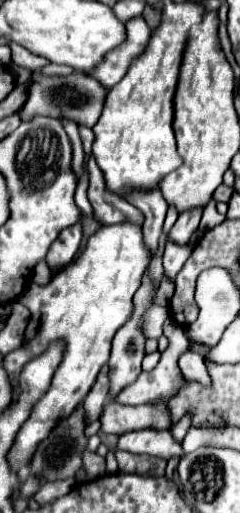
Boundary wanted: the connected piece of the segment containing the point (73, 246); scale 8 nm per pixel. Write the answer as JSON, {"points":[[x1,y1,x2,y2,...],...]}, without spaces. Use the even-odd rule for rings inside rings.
{"points":[[73,224,71,228,65,228,59,238,55,240,55,244,51,244,49,248,49,268,57,268,57,266,65,266,67,262,73,260,73,256,79,250,83,238,83,228,81,224]]}

